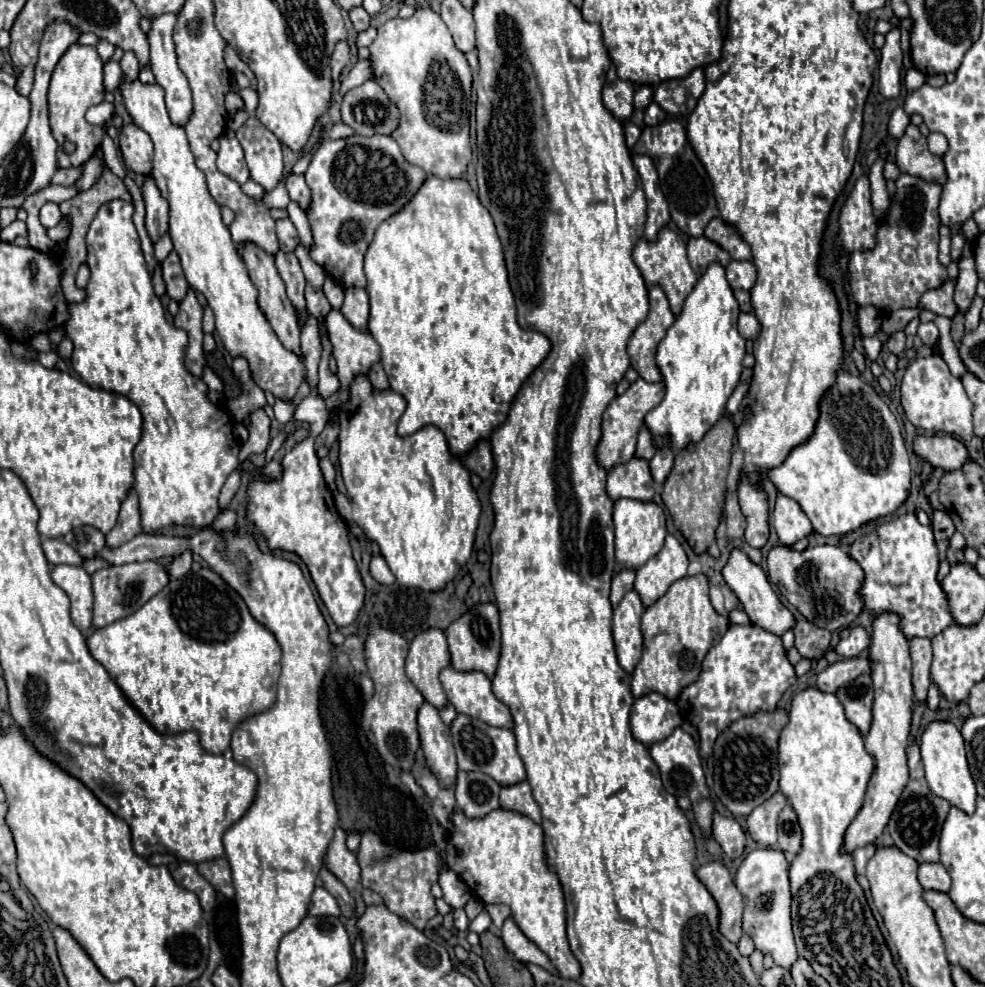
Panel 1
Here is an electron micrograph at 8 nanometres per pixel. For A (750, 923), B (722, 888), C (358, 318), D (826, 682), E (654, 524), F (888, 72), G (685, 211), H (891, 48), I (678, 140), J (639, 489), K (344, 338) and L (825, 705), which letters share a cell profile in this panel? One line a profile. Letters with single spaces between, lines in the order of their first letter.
A
B
C
D
E
F H
G I
J
K
L

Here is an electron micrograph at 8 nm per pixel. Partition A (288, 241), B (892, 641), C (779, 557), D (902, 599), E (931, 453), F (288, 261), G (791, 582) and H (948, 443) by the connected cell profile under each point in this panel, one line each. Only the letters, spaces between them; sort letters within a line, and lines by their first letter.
A
B
C G
D
E H
F

